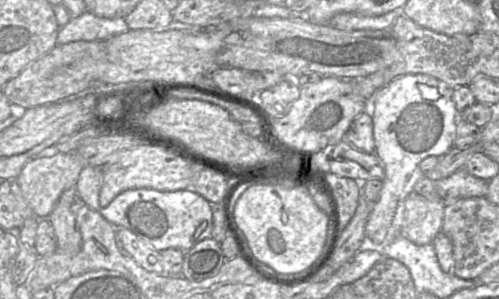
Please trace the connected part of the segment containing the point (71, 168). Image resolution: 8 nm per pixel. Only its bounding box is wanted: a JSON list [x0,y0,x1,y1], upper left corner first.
[16,153,83,219]

